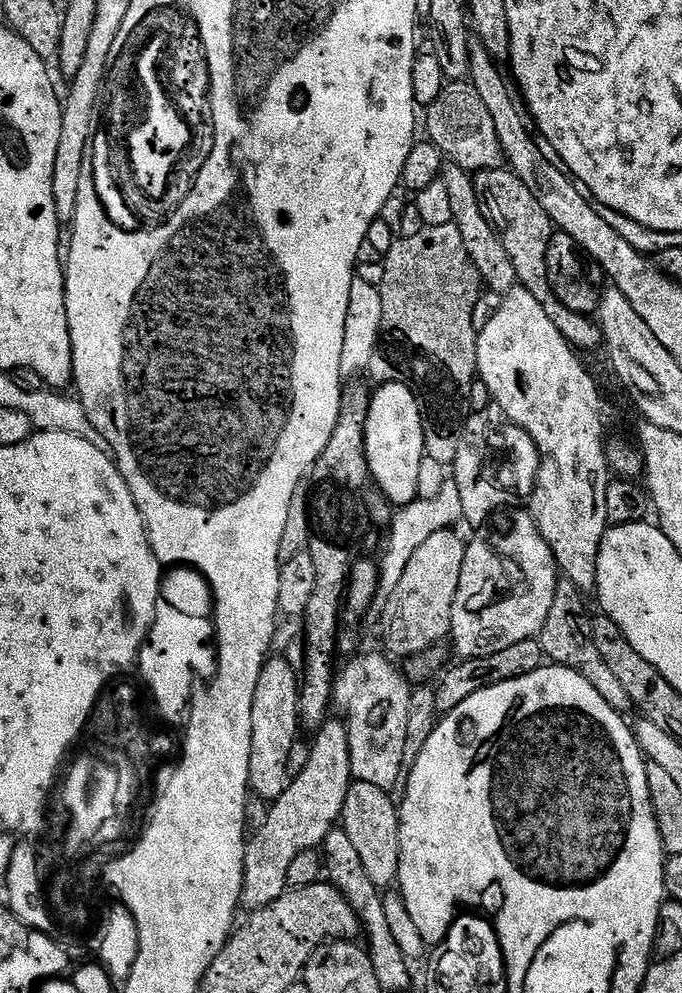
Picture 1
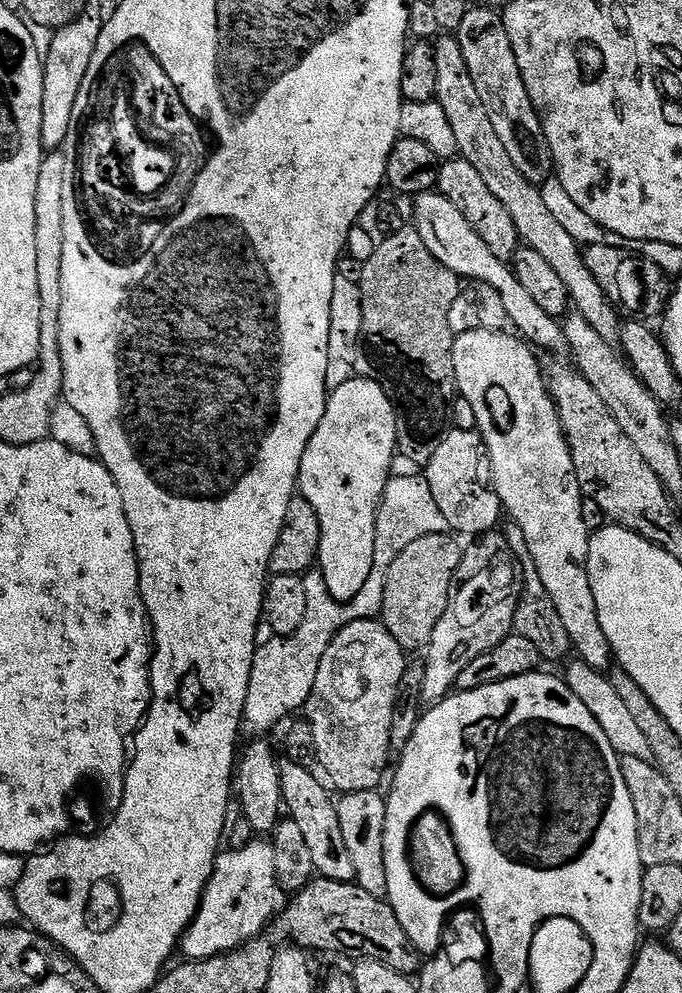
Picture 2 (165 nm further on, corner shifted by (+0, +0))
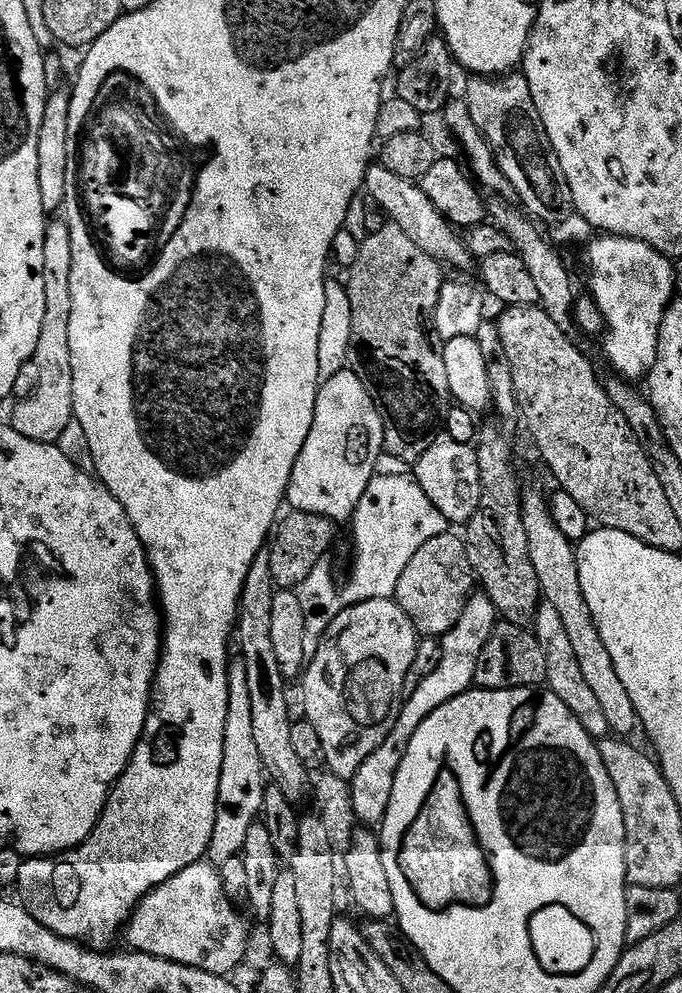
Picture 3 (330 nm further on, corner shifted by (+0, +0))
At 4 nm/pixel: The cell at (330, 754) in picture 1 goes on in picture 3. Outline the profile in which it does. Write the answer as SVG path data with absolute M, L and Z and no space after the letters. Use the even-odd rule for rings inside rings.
M191 864L136 905L126 925L126 937L137 952L227 977L246 954L250 924L240 912L243 911L224 893L217 865Z

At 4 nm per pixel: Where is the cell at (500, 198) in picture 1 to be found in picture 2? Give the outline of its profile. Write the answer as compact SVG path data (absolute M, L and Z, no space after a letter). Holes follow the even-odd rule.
M463 158L443 161L438 168L438 191L440 195L450 198L450 202L454 202L454 206L458 206L462 214L466 214L466 222L470 222L470 226L478 230L478 238L482 238L482 242L490 246L490 250L499 260L505 262L512 260L517 248L522 244L514 220L507 213L506 206L502 206L498 198L494 198L494 193L487 188L482 174L478 174L478 170L470 166L470 162Z

